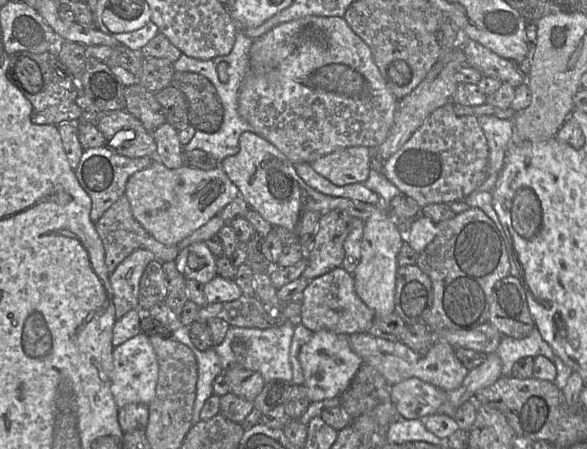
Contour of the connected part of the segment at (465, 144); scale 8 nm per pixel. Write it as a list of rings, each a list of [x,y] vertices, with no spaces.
[[[452,101],[434,110],[409,140],[383,162],[383,175],[399,191],[411,198],[422,208],[432,203],[447,203],[463,200],[474,192],[487,175],[489,147],[485,134],[474,115],[458,116]]]

